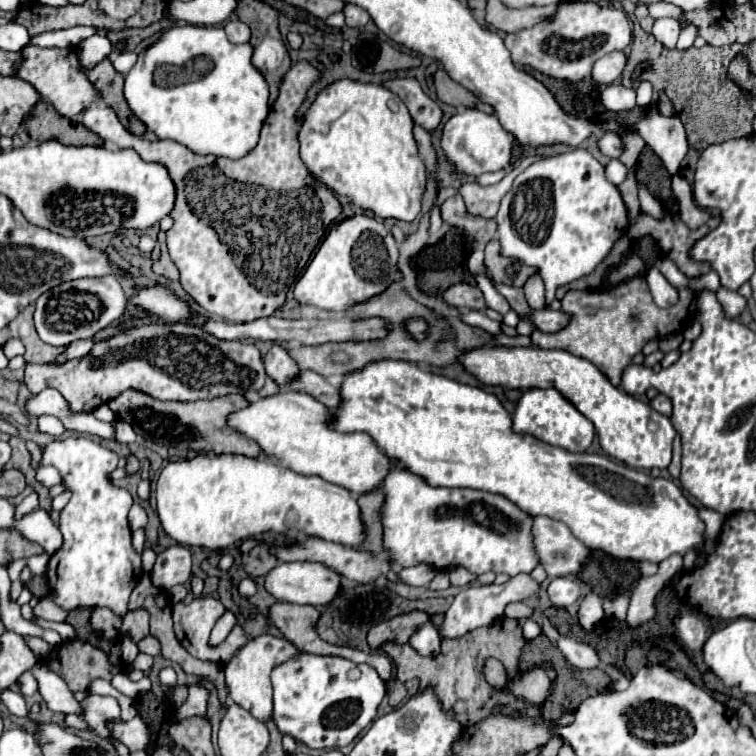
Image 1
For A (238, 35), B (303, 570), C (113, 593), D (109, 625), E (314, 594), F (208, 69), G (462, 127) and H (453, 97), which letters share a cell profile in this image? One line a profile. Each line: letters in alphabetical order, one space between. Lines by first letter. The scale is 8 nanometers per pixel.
A
B E
C
D
F
G
H

